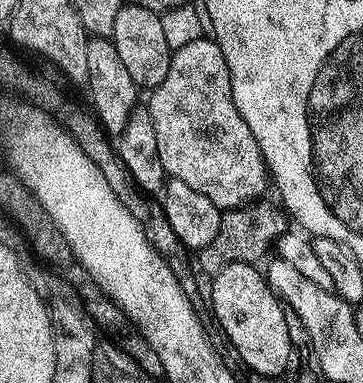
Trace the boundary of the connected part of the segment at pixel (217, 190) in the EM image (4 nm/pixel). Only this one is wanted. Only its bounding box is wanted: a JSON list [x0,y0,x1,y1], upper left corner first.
[149,37,269,209]

